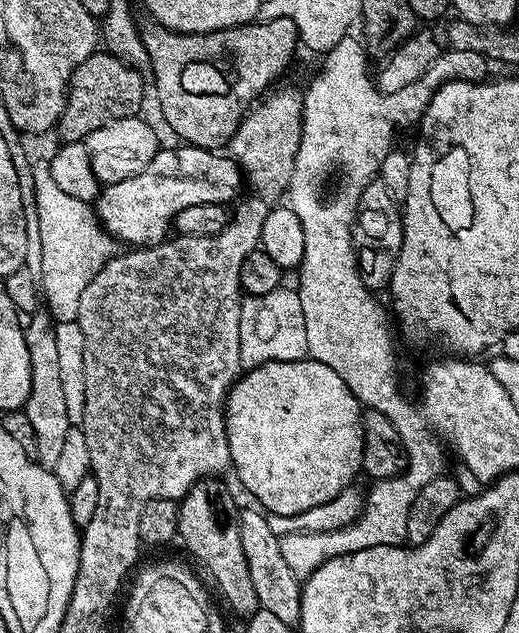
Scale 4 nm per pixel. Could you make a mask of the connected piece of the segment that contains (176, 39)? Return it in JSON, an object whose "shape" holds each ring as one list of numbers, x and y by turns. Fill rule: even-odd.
{"shape":[[283,16,215,32,171,32,150,22,141,34,149,71,154,71,152,88,162,99,163,118,178,132,179,141,211,150,229,145,244,110,251,107,250,100,259,99,258,92,289,66,294,51,300,48,298,27]]}

